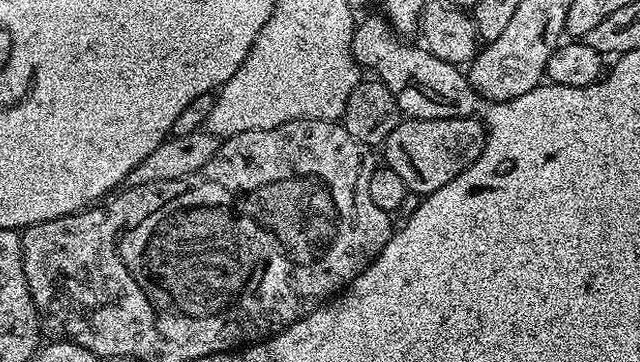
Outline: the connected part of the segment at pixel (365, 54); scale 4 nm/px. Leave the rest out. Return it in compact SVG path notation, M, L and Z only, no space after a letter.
M376 16L376 18L367 18L364 22L362 19L355 27L353 56L360 67L367 69L368 66L369 69L375 70L374 77L384 82L389 92L393 92L399 109L404 115L411 116L418 111L424 118L469 118L469 112L473 112L471 102L475 102L480 97L471 86L470 77L460 67L449 64L445 60L437 60L437 56L430 54L422 45L410 46L407 42L410 41L404 40L391 29L391 23L386 18Z

